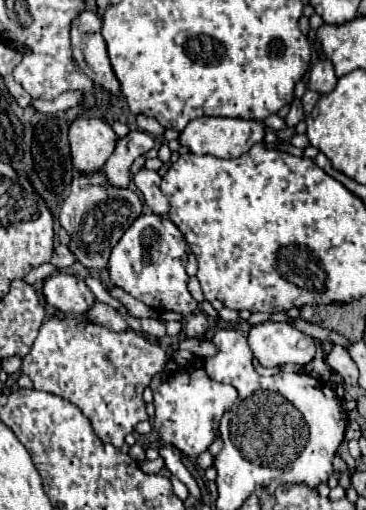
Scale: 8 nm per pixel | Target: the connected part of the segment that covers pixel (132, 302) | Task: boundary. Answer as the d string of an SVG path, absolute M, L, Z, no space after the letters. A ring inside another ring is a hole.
M111 288L109 294L111 294L113 298L117 298L117 300L121 300L121 302L127 306L129 314L135 316L135 318L157 318L157 316L159 316L153 308L145 306L141 300L135 300L133 296L129 296L129 294L127 294L125 290L121 290L121 288Z

